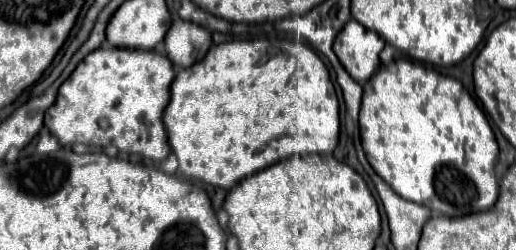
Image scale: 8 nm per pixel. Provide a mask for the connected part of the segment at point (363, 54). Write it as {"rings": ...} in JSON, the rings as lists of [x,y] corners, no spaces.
{"rings":[[[352,19],[350,25],[338,33],[338,41],[334,41],[334,53],[338,53],[338,59],[342,65],[346,65],[346,71],[354,77],[354,81],[366,83],[380,67],[380,51],[384,45],[386,43],[378,33]]]}

